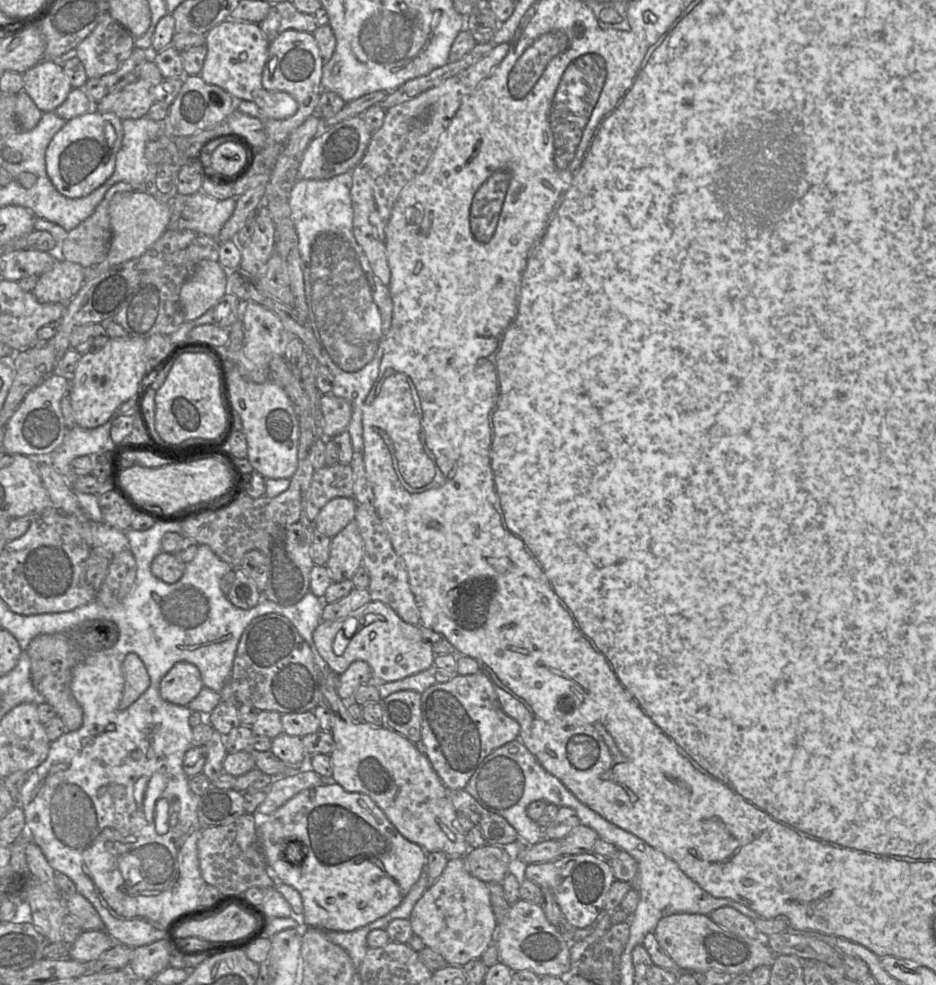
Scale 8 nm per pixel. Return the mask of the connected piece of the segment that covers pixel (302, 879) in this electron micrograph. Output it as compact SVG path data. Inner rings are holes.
M338 783L320 784L307 788L296 794L285 804L267 817L260 817L258 825L258 844L261 849L266 865L277 882L283 882L296 889L302 897L303 913L299 917L302 926L321 929L323 931L353 931L385 916L396 908L406 897L413 885L418 881L422 871L426 868L427 852L419 845L410 842L395 828L385 813L366 794L348 792ZM290 842L299 842L305 850L305 859L302 864L294 866L284 859L284 851Z

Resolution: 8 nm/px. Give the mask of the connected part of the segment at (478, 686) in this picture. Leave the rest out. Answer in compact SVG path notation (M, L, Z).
M483 670L471 675L454 675L445 683L436 683L421 694L421 748L443 784L450 790L462 790L480 763L494 750L519 738L520 726L502 707L489 675Z

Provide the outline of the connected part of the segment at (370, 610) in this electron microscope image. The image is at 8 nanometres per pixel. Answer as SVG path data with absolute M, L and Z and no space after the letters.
M372 600L346 617L322 620L313 632L313 641L332 671L341 675L351 663L362 660L371 667L377 683L400 680L426 670L434 666L436 656L422 638L419 625L404 622L390 607Z

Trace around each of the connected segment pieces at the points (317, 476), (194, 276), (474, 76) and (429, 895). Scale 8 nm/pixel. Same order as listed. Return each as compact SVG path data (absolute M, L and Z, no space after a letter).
M350 464L325 465L313 473L306 515L314 523L324 505L336 497L353 497L353 470Z
M201 260L194 267L180 290L185 321L202 316L228 292L227 271L211 260Z
M509 43L494 45L486 56L469 68L408 101L390 107L381 127L372 132L363 157L352 170L353 234L382 284L390 284L387 224L395 202L402 190L428 166L441 134L463 99L493 72L508 50Z
M464 858L449 859L441 876L431 884L415 904L410 914L414 935L422 939L426 947L444 957L449 965L464 966L472 959L481 958L487 947L495 942L498 923L490 903L489 885L472 876Z

